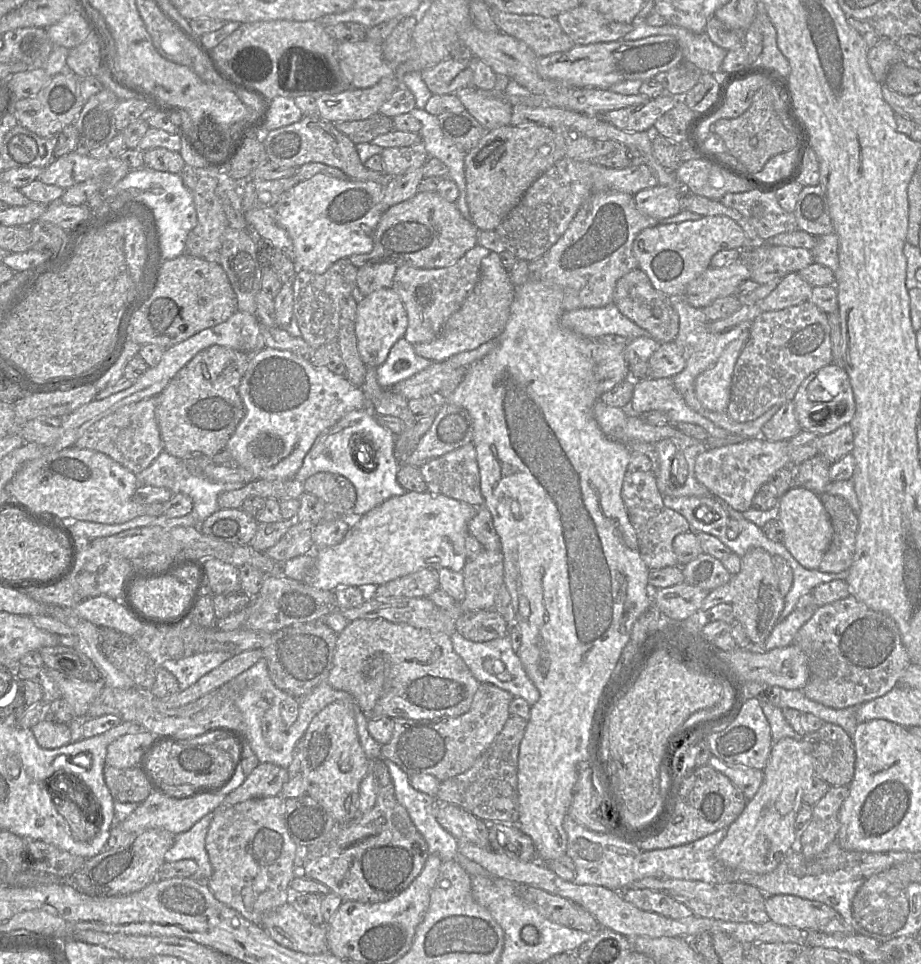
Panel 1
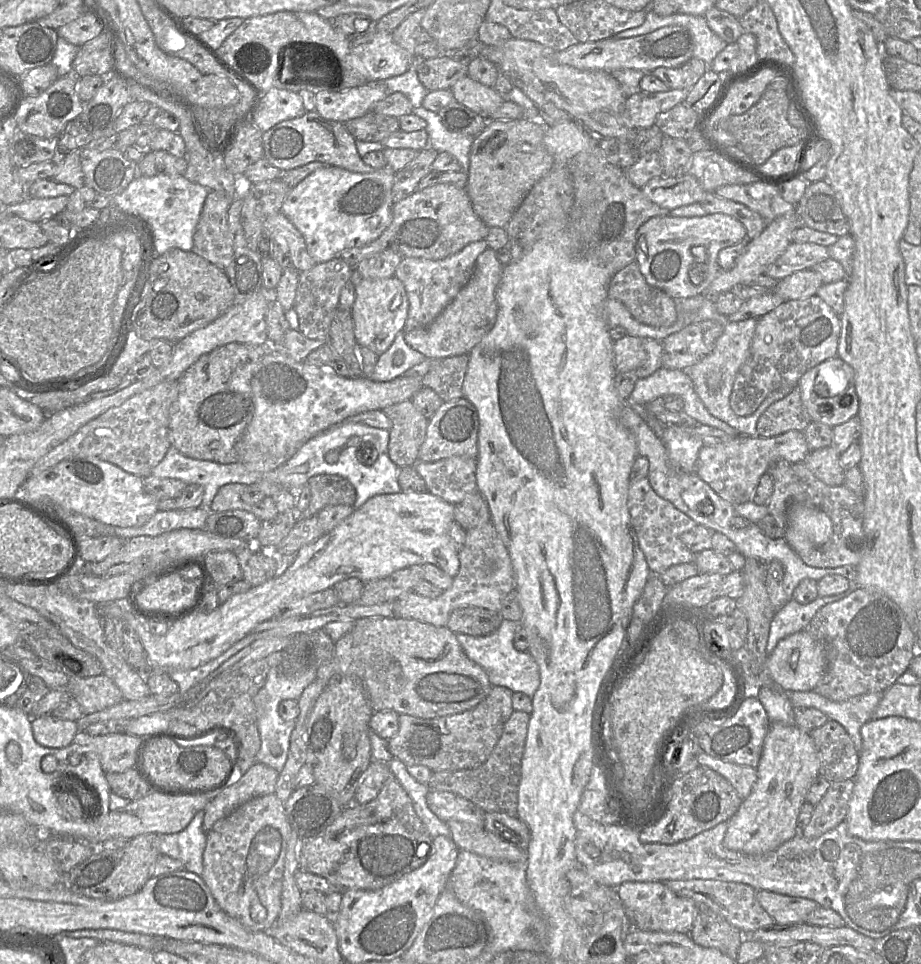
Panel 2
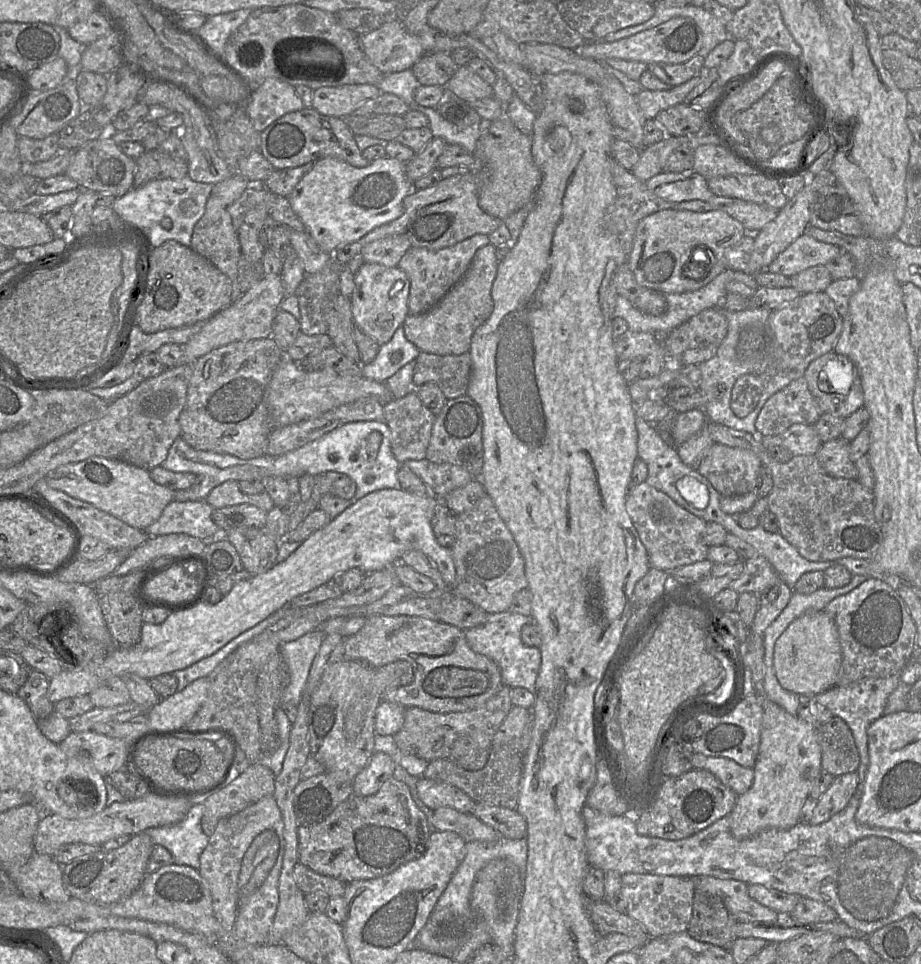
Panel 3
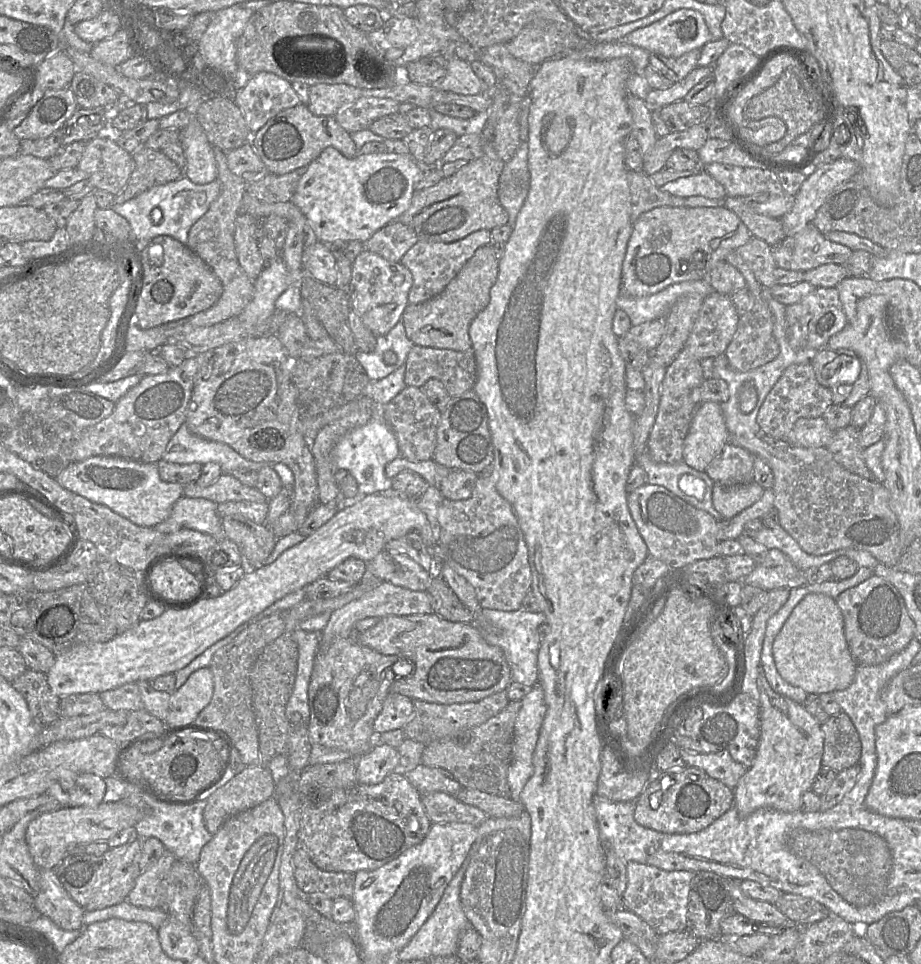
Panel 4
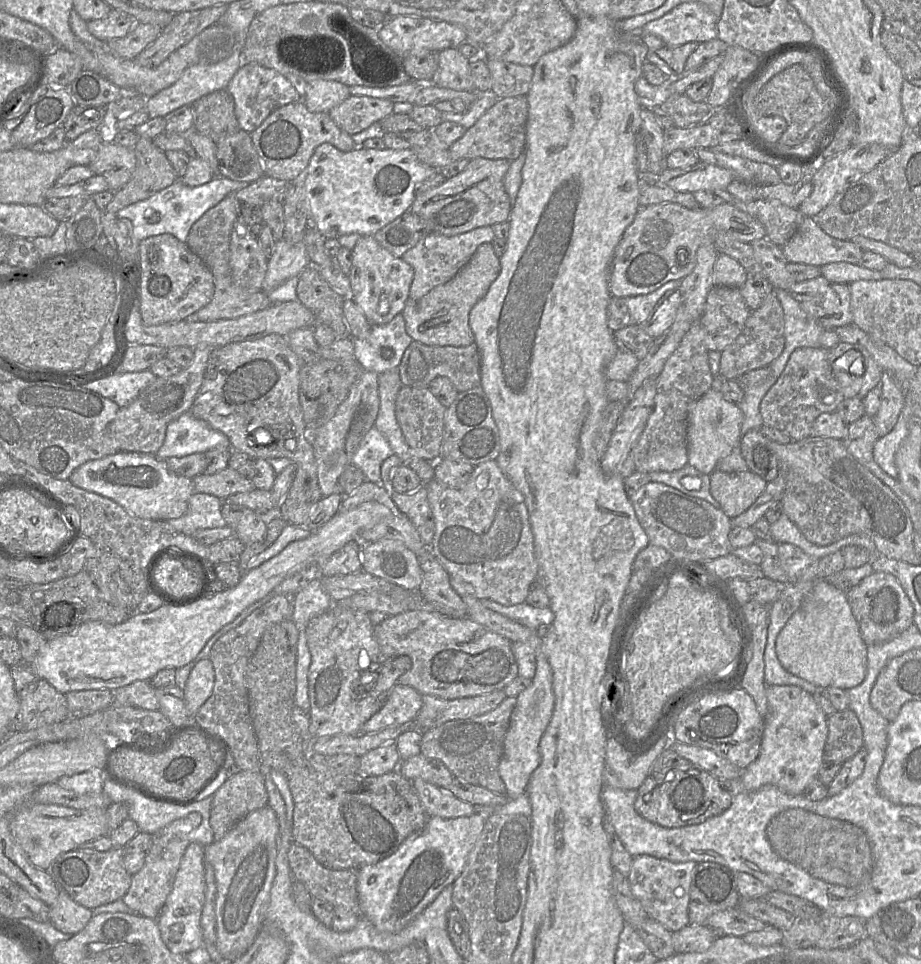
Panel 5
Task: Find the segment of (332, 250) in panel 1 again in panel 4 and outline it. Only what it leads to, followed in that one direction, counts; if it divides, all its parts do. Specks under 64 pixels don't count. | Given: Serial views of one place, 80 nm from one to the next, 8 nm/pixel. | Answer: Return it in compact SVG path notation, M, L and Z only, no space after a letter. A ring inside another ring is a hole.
M333 147L325 148L321 154L314 159L306 168L305 173L299 180L296 191L291 198L292 203L299 208L304 214L309 224L311 225L318 241L330 244L335 241L349 242L353 240L364 243L370 239L379 229L402 215L411 205L411 199L415 191L415 184L422 180L425 176L425 168L423 168L411 154L396 154L396 153L371 153L371 154L360 154L354 158L346 158L337 149Z

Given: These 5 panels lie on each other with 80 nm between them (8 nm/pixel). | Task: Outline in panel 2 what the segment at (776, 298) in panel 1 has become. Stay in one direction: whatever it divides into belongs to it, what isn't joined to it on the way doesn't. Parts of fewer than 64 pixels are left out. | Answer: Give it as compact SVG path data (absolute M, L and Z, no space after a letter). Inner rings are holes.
M805 269L792 273L778 281L773 292L784 302L799 300L816 295L823 285L822 279L813 269Z

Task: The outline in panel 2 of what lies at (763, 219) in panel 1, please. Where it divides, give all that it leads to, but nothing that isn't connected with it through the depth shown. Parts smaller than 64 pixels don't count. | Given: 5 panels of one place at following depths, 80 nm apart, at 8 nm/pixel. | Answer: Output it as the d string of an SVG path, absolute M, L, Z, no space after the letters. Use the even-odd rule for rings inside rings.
M758 181L749 184L724 185L714 192L716 196L741 203L758 213L766 223L785 214L792 214L796 205L786 202L779 189Z

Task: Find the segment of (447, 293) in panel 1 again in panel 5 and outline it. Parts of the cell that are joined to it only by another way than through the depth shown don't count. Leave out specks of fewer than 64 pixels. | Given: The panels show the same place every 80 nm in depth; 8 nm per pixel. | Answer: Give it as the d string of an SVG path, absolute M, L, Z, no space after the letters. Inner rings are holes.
M490 226L479 227L455 236L438 233L426 235L401 257L414 271L409 298L419 299L436 286L451 280L468 263L481 244L491 243L494 239L494 232Z

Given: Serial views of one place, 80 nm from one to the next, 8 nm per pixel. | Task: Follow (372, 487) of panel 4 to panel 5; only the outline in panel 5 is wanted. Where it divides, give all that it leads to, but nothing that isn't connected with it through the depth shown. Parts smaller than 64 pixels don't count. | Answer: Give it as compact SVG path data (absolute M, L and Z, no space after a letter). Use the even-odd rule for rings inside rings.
M374 426L364 436L351 463L363 472L366 481L382 485L381 465L391 455L394 453L388 441Z

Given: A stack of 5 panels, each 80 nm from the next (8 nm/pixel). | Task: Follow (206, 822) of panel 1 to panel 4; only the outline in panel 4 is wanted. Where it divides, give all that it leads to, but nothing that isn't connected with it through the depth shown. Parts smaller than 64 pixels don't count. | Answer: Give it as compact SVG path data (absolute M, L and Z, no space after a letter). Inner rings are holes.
M143 796L145 815L135 825L138 838L157 838L163 843L166 850L175 855L177 861L196 865L202 848L213 836L204 824L203 813L206 804L207 801L203 800L188 805L172 805L157 802Z

